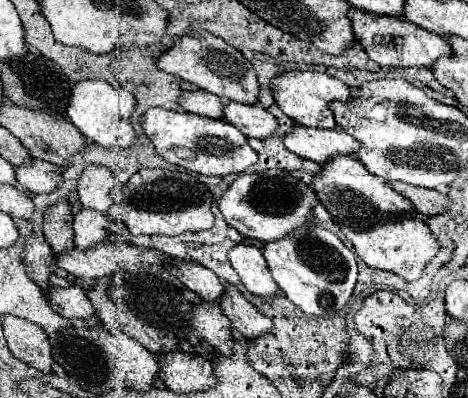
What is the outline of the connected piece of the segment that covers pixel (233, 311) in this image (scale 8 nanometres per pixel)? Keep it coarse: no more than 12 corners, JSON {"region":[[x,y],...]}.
{"region":[[235,285],[219,299],[233,329],[245,339],[267,335],[273,321],[261,315]]}

